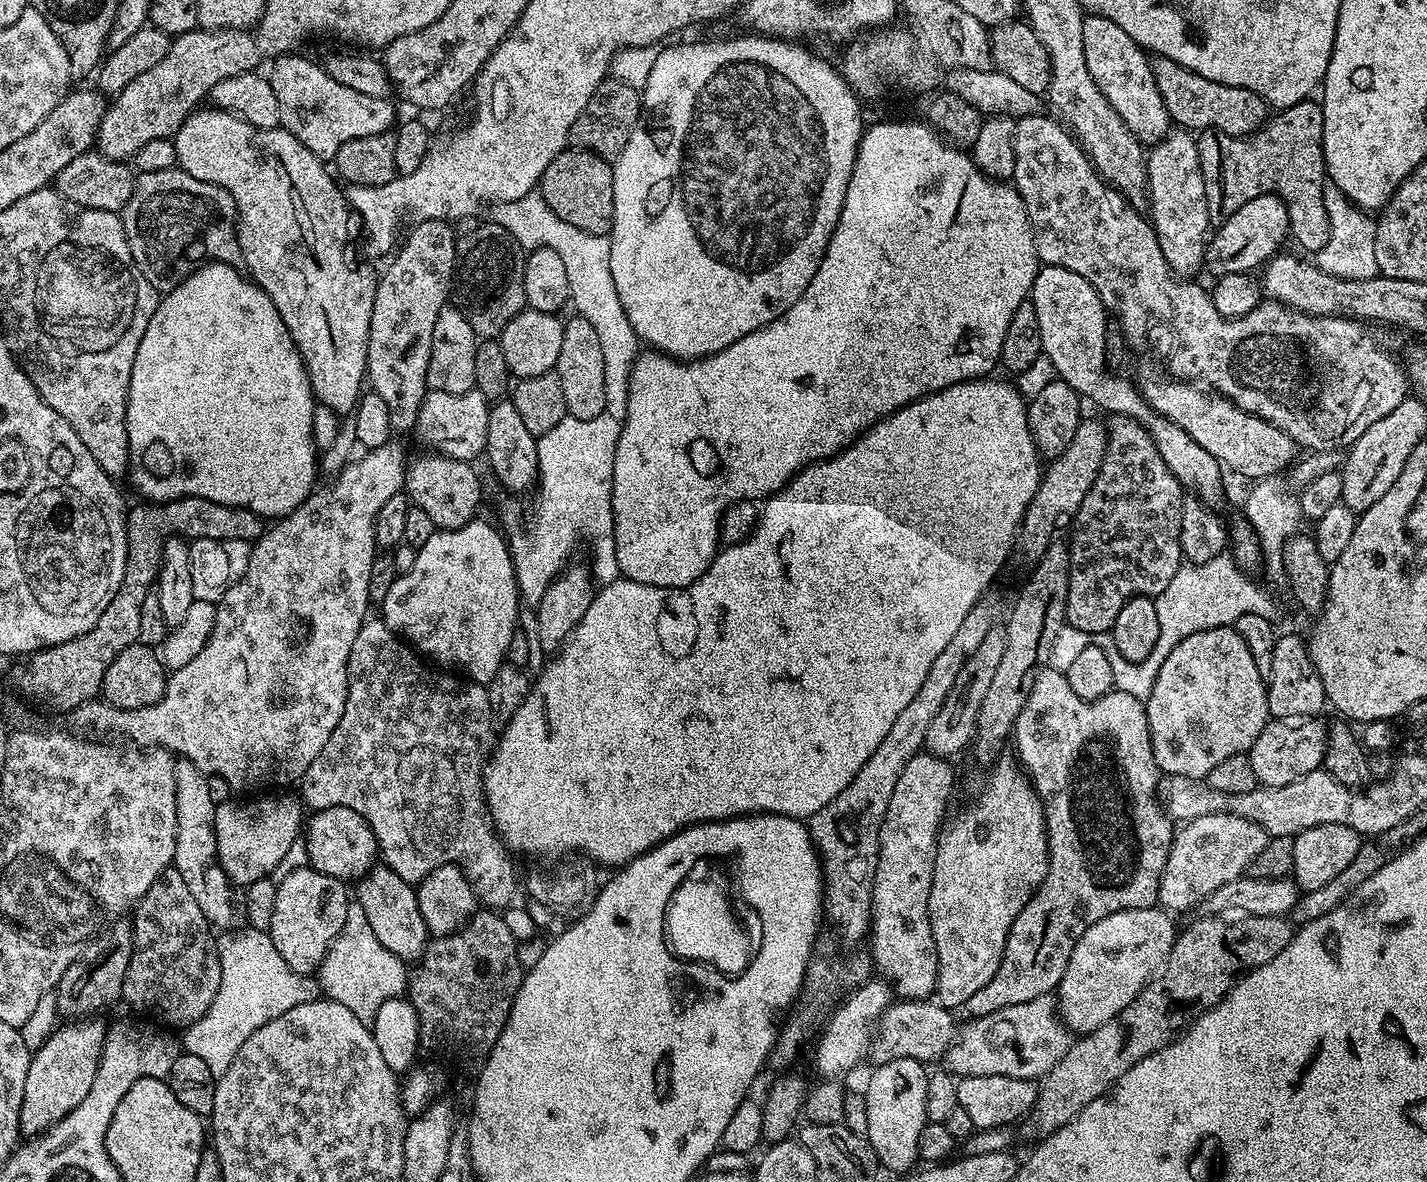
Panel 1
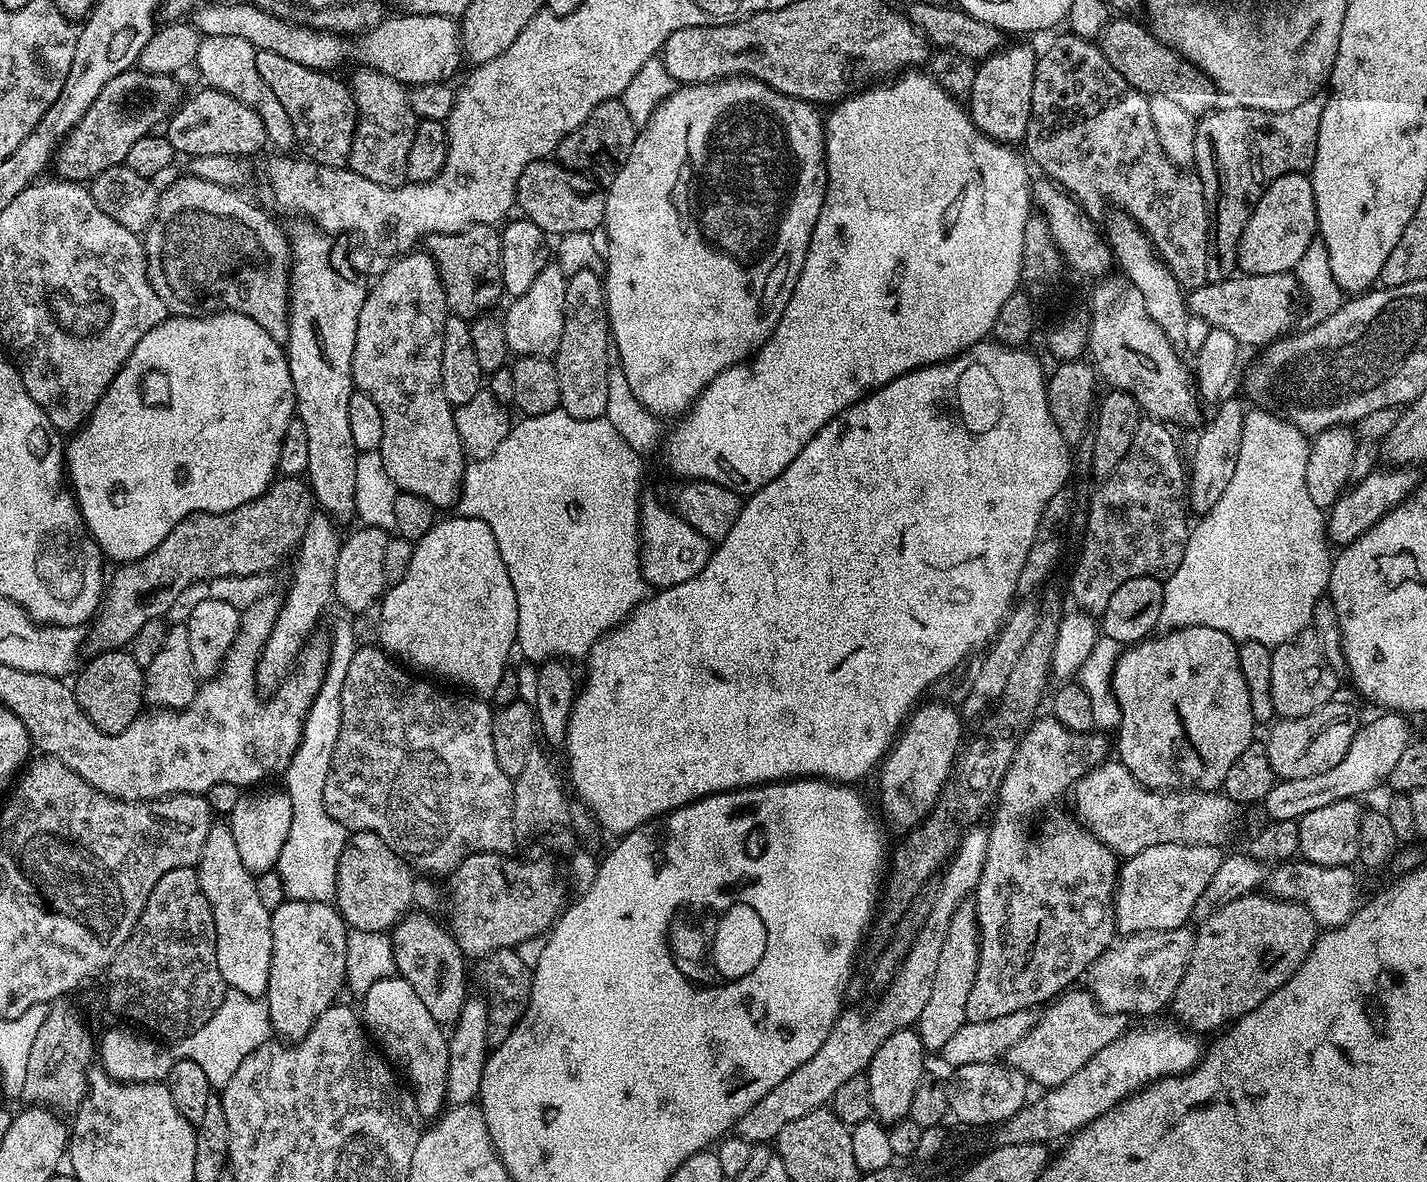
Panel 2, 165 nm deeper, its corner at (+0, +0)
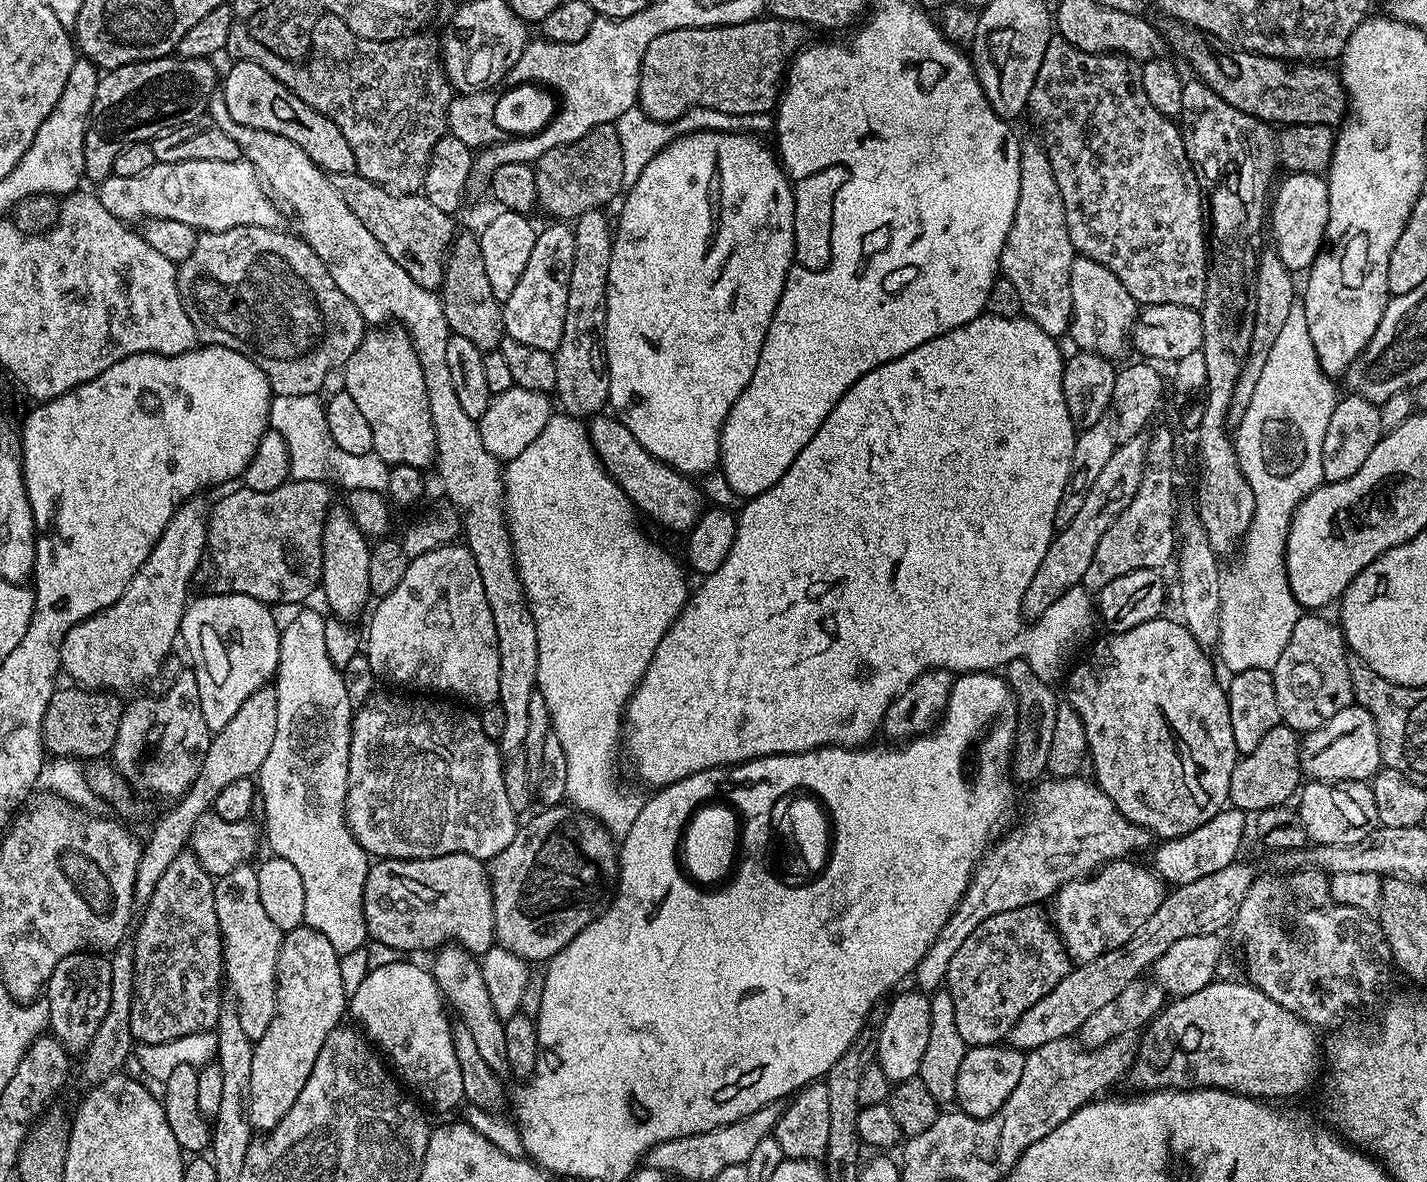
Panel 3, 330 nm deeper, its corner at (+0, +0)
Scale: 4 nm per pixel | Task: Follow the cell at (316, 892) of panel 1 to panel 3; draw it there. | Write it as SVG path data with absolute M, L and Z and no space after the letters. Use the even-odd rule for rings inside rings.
M301 926L283 933L276 967L276 1013L274 1022L266 1026L266 1034L255 1041L250 1062L250 1090L248 1091L248 1121L253 1129L267 1134L298 1102L298 1094L302 1094L302 1086L306 1086L306 1078L310 1078L310 1070L314 1070L314 1062L318 1058L318 1050L326 1042L326 1038L335 1028L341 1027L343 1016L346 1016L346 988L344 992L344 972L340 969L342 957L330 946L330 941L318 930Z

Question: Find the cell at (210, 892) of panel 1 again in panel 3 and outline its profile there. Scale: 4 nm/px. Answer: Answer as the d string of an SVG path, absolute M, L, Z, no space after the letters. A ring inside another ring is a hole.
M245 862L234 866L230 874L219 877L215 881L214 910L218 914L218 926L220 927L220 941L224 947L224 970L227 983L230 982L234 997L234 1003L238 1010L238 1019L242 1021L242 1031L246 1038L257 1041L266 1034L266 1026L274 1022L276 1013L276 967L278 966L278 954L280 953L280 941L282 933L274 922L270 922L262 901L258 898L258 874L251 863Z

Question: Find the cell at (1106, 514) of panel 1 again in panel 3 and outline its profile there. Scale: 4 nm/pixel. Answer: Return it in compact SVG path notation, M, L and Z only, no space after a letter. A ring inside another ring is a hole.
M1155 428L1151 429L1148 436L1146 466L1142 470L1142 482L1138 486L1138 494L1134 494L1130 506L1126 506L1126 510L1122 510L1122 514L1118 514L1114 522L1110 522L1110 530L1102 534L1102 542L1098 542L1098 550L1094 550L1094 559L1090 561L1082 581L1083 587L1089 593L1099 594L1105 586L1114 582L1114 578L1122 578L1122 574L1130 574L1130 570L1163 569L1163 564L1168 559L1171 561L1177 551L1177 517L1174 515L1174 507L1172 508L1172 494L1176 490L1172 482L1172 471L1176 468L1176 440L1172 437L1170 429Z

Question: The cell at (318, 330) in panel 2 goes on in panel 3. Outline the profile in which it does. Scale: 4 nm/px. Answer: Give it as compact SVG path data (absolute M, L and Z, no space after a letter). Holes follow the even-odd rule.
M333 507L325 518L324 533L321 538L322 570L319 587L324 590L324 600L333 617L352 622L356 615L369 607L372 596L370 590L370 554L369 541L357 526L356 517L347 507Z

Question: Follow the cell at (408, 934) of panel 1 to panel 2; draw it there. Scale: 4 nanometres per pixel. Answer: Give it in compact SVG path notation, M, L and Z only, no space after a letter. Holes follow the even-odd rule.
M413 910L391 929L394 962L400 979L414 986L414 994L426 1005L430 1018L441 1026L451 1026L462 1014L462 1006L470 995L470 976L464 973L466 957L451 931L444 926L439 928L428 915L427 911Z

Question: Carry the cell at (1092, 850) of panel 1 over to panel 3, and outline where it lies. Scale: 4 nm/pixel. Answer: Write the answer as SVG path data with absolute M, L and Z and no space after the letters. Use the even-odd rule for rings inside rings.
M1031 904L1030 906L1022 906L1018 910L1002 910L1002 914L994 914L981 922L978 930L974 930L974 934L970 934L970 938L966 938L966 942L962 942L962 947L955 952L954 959L950 961L946 990L954 1002L954 1022L958 1026L958 1034L962 1034L965 1045L977 1048L987 1044L1001 1043L1007 1037L1008 1031L1014 1026L1014 1022L1018 1022L1018 1018L1022 1014L1026 1014L1026 1010L1030 1010L1030 1006L1034 1006L1034 1002L1038 1002L1038 998L1046 998L1046 994L1050 994L1050 990L1054 990L1054 986L1058 986L1058 982L1062 982L1062 978L1066 978L1066 974L1072 971L1074 964L1068 951L1064 948L1064 941L1061 940L1059 932L1056 931L1049 913L1045 909L1043 912L1042 909L1043 907Z

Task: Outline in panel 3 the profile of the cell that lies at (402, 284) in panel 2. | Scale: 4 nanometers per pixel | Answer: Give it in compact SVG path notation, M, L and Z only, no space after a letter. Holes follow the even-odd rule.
M376 326L365 331L358 350L354 350L354 354L350 354L350 358L344 364L342 388L350 394L350 398L354 398L358 411L366 417L366 422L370 422L370 434L374 434L372 451L378 458L382 458L389 466L401 464L428 470L433 467L436 458L436 435L434 418L430 418L424 367L407 332L403 330L391 332L388 328L391 327Z

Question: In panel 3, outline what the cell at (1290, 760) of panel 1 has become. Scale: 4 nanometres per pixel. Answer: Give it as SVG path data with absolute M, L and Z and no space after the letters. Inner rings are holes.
M1353 703L1338 710L1330 722L1318 726L1313 732L1303 733L1300 741L1300 771L1309 781L1362 780L1371 781L1380 771L1382 761L1378 746L1378 728L1370 710Z

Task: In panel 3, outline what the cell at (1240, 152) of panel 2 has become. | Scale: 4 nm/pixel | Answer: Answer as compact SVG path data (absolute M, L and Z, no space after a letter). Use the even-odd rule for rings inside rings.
M1195 78L1189 79L1182 90L1182 111L1180 111L1178 117L1178 127L1180 132L1184 135L1184 145L1188 151L1192 169L1196 171L1196 177L1200 179L1202 200L1206 205L1206 251L1208 254L1208 273L1206 274L1204 307L1199 309L1199 313L1202 318L1202 330L1204 331L1203 350L1206 356L1206 382L1208 383L1206 395L1208 395L1208 397L1202 402L1202 420L1201 426L1198 429L1198 436L1200 436L1200 485L1196 488L1196 501L1194 501L1194 507L1201 518L1202 526L1205 527L1206 535L1210 540L1210 546L1213 547L1213 550L1218 557L1225 558L1225 556L1228 555L1228 557L1231 557L1233 553L1237 551L1238 545L1243 541L1246 530L1254 518L1254 490L1250 490L1250 482L1246 482L1246 478L1242 474L1240 463L1236 457L1236 445L1233 437L1230 435L1229 429L1226 427L1228 424L1228 411L1230 410L1230 398L1234 398L1234 382L1238 382L1238 374L1242 374L1242 366L1246 362L1246 354L1250 350L1250 338L1254 334L1254 314L1256 313L1256 261L1258 259L1258 247L1256 248L1254 241L1248 240L1248 236L1254 235L1255 232L1259 230L1260 219L1262 219L1263 216L1265 219L1266 201L1270 196L1270 188L1268 192L1268 186L1272 182L1272 175L1275 174L1276 167L1281 164L1282 167L1288 168L1284 170L1287 170L1289 173L1327 173L1330 162L1332 161L1334 146L1336 145L1336 132L1326 124L1290 124L1277 130L1273 125L1263 120L1257 120L1255 116L1247 116L1242 110L1230 106L1230 102L1218 98L1218 94L1214 94L1214 90L1210 90L1210 86L1206 86L1201 80Z

